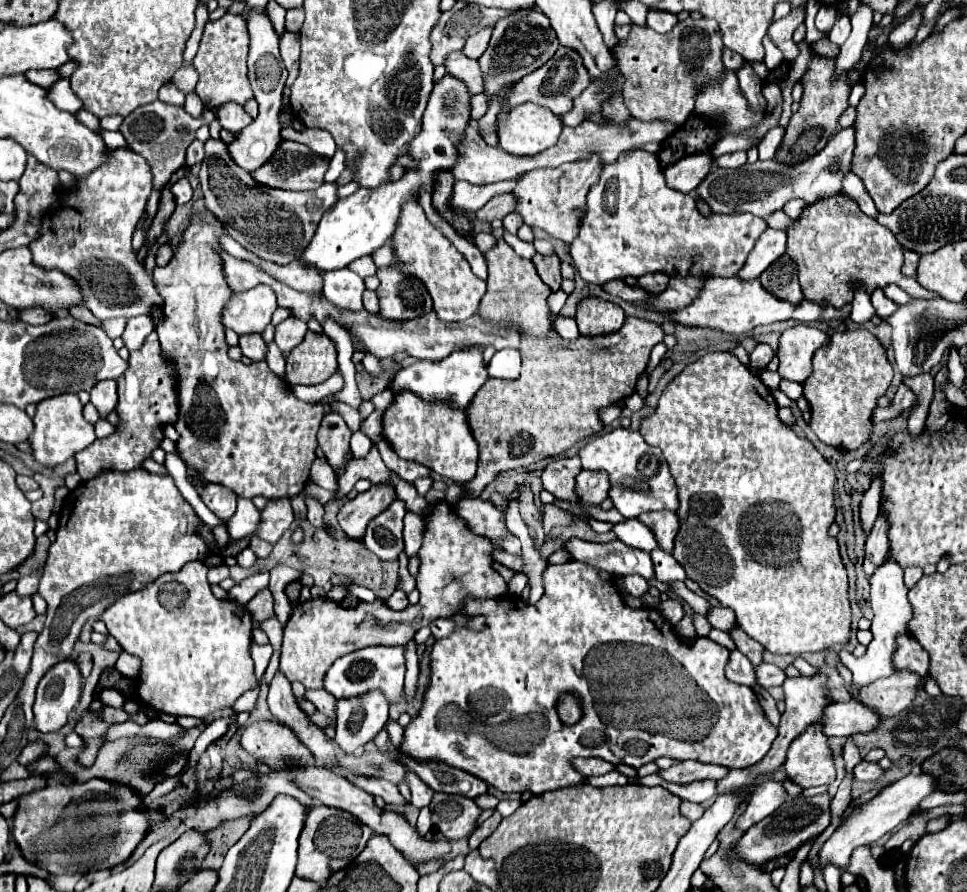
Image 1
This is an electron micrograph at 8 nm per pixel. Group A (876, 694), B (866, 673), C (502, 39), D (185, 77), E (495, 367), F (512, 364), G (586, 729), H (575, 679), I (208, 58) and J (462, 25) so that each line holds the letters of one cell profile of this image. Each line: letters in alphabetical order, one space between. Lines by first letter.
A
B
C
D
E F
G H
I
J

